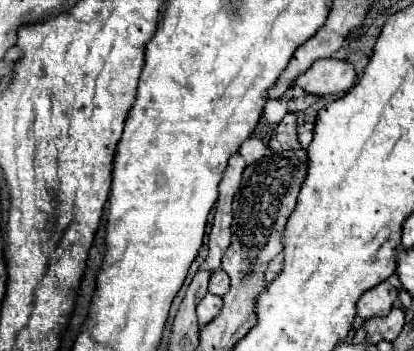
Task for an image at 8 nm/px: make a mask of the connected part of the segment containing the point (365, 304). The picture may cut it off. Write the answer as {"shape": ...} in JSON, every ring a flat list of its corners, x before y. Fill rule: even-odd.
{"shape":[[389,281,379,283,377,287,369,289,359,301,357,301,357,315,361,319,371,317,383,317,391,311,393,303,397,301,397,287,393,287]]}

